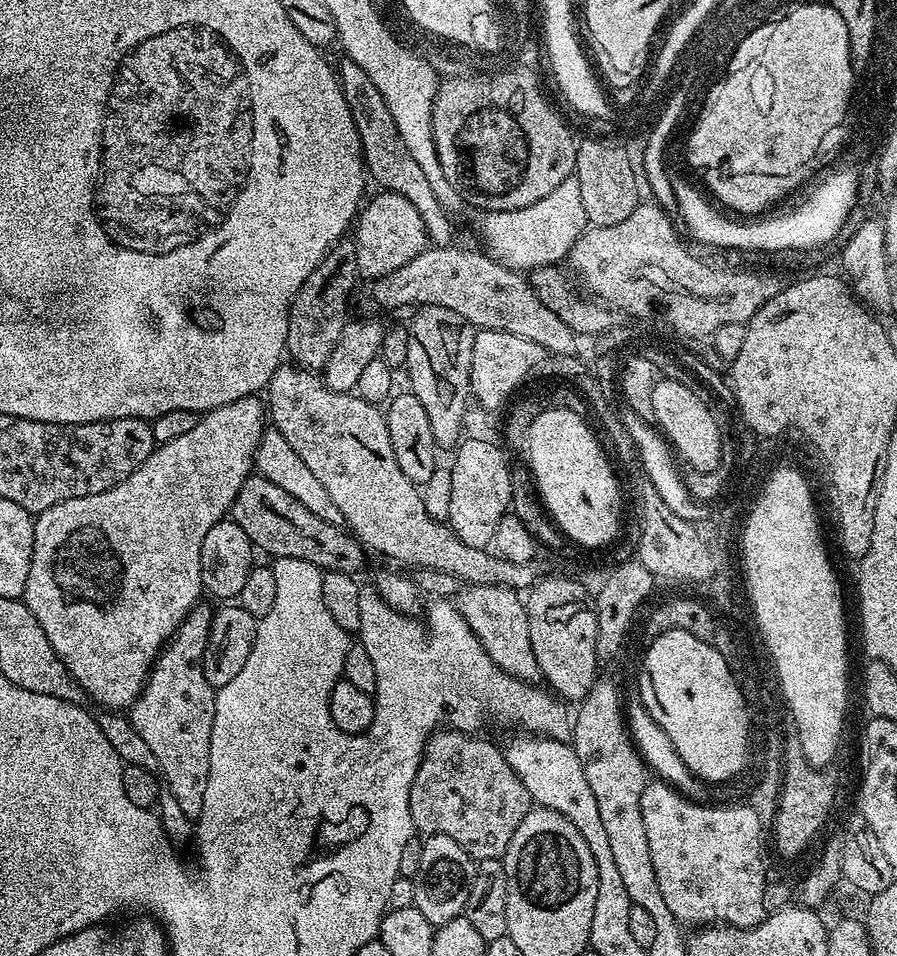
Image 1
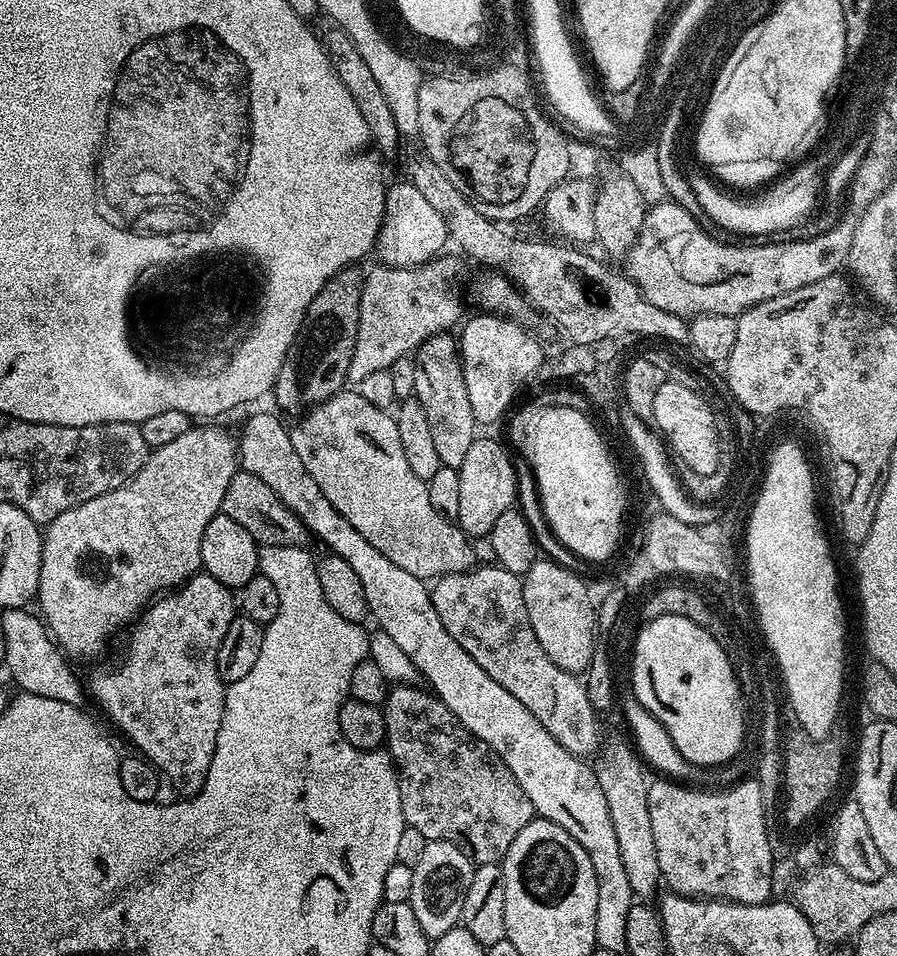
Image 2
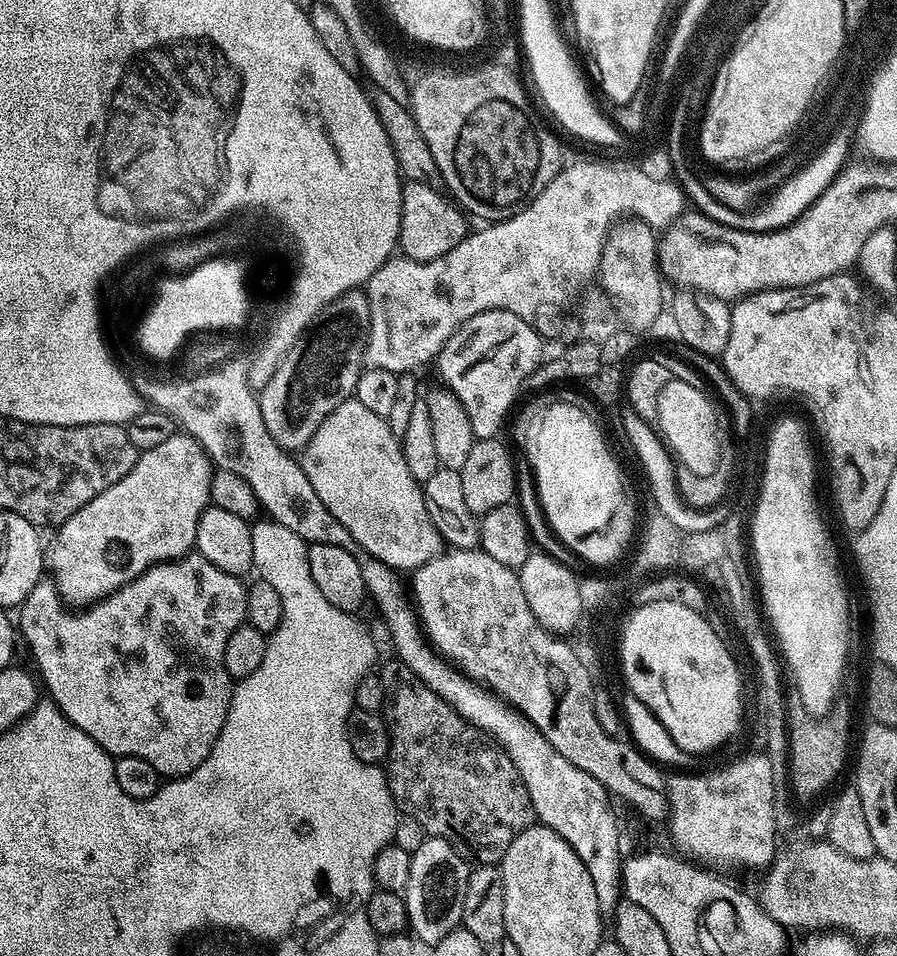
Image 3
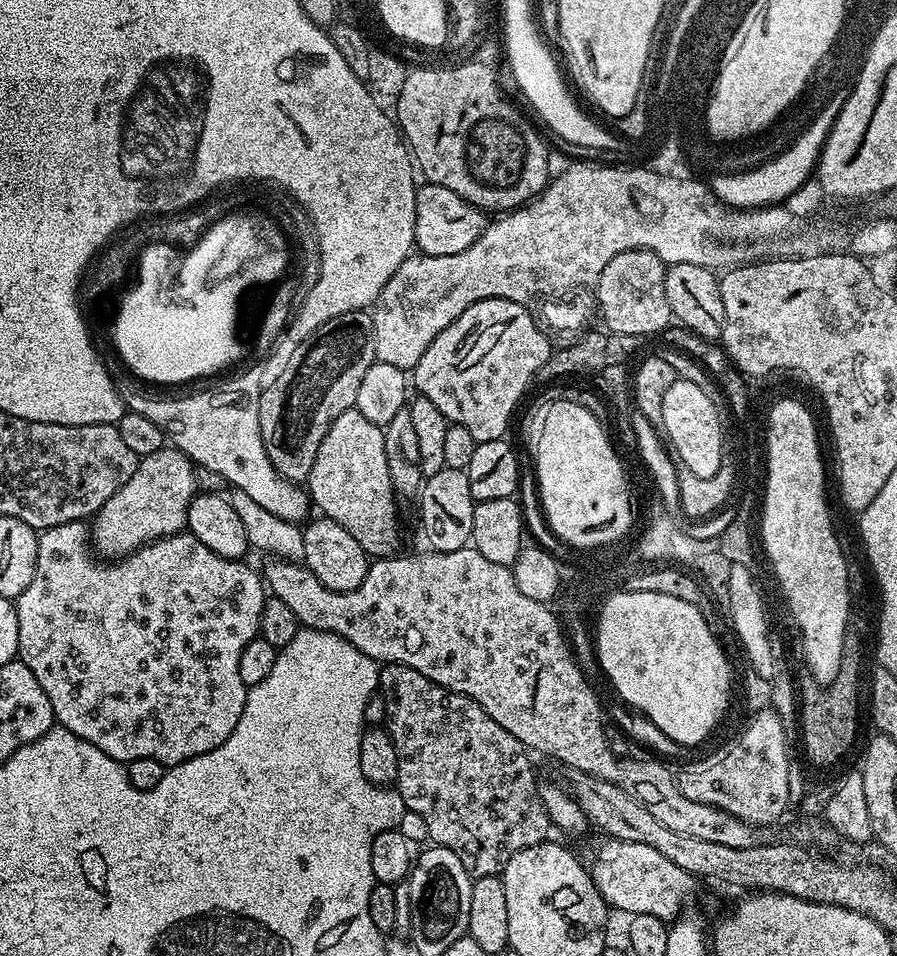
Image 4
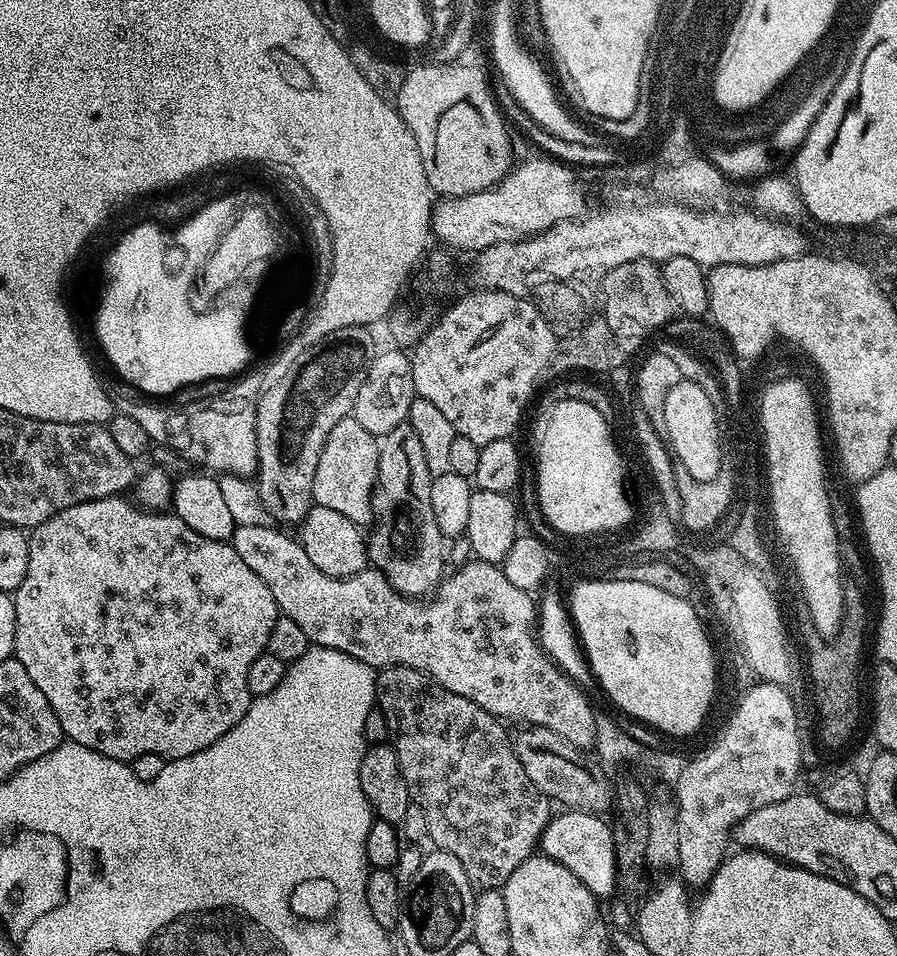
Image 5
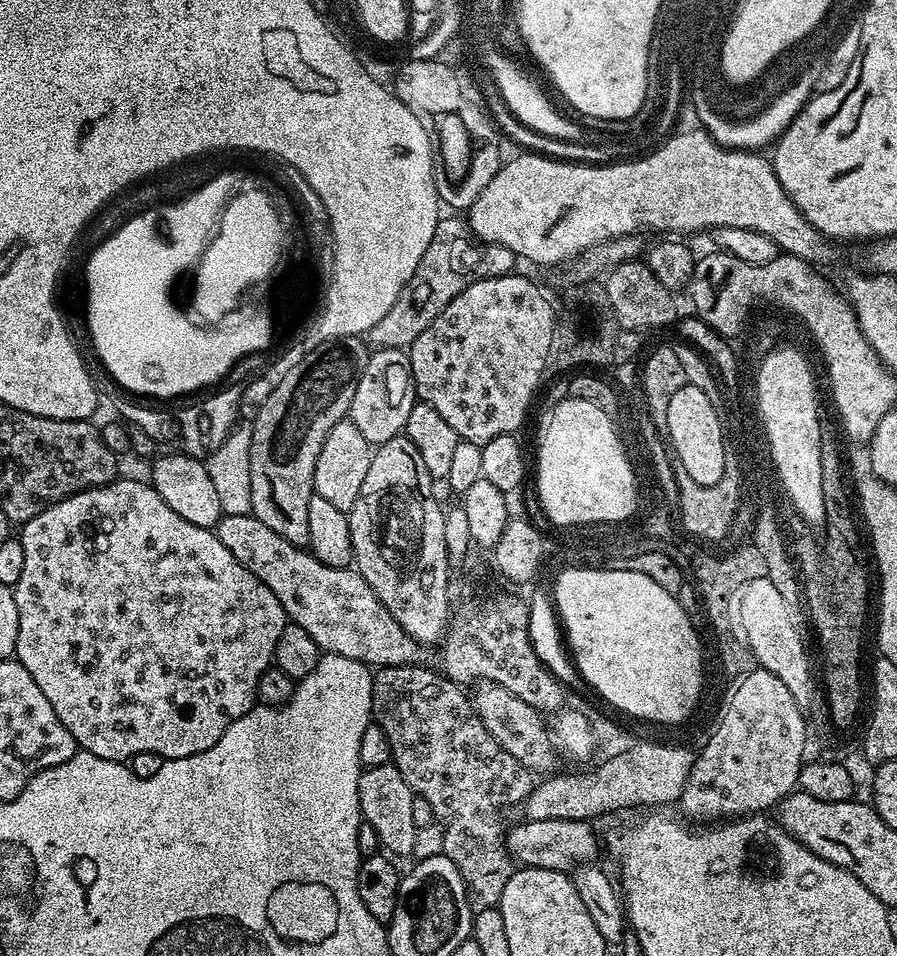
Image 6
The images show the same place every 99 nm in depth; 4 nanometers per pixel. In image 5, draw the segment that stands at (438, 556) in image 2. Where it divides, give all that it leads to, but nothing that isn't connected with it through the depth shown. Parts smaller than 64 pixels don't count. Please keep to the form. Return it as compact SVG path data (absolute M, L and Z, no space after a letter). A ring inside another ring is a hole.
M349 414L330 430L326 446L322 446L322 458L318 458L318 470L314 470L314 490L312 498L316 504L338 510L345 518L359 526L373 523L372 490L378 474L379 443Z

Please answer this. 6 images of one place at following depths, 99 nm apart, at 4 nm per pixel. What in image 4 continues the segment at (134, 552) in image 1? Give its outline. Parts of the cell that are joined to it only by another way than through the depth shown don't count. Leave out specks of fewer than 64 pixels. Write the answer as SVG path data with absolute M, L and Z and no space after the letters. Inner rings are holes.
M165 446L154 454L143 457L136 465L136 472L98 509L90 520L90 544L101 557L123 558L132 555L137 548L185 531L188 507L197 495L193 463L179 448Z

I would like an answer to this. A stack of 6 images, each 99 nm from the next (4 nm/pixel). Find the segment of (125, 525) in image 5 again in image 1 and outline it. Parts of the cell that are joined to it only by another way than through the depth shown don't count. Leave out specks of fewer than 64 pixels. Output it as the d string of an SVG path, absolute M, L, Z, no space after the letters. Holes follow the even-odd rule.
M197 602L188 611L184 623L177 626L176 633L156 657L152 671L148 673L148 681L130 709L132 726L155 755L159 775L162 780L164 775L164 780L168 783L168 792L172 795L177 810L182 815L189 816L189 821L192 822L199 820L202 814L202 802L206 802L206 782L210 782L210 730L214 726L216 709L216 689L210 682L206 682L204 673L204 655L214 608L213 605L204 603Z

